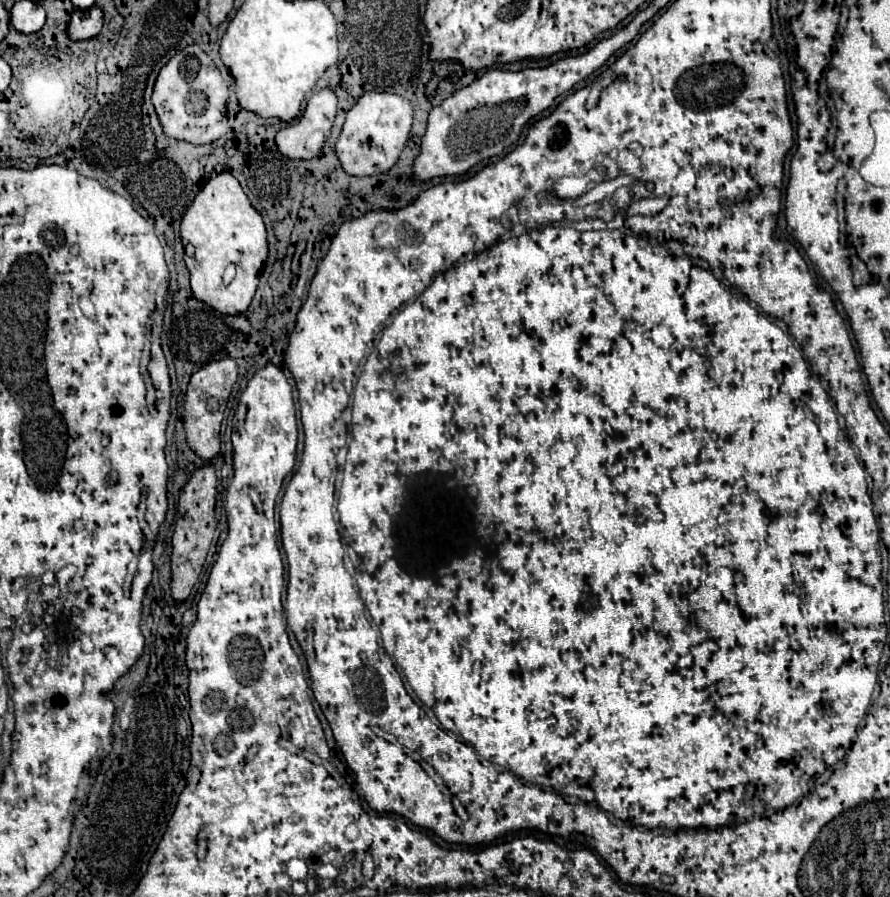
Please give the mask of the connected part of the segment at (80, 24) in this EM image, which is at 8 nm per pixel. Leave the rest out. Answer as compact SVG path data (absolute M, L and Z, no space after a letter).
M97 6L87 10L75 10L67 26L67 36L71 40L87 40L97 36L101 32L101 26L103 26L103 12Z

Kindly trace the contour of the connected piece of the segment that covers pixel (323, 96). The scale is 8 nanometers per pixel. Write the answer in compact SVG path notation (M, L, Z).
M323 88L315 92L303 116L295 122L289 124L287 128L277 132L277 146L279 150L297 160L307 160L319 156L323 142L331 134L331 126L337 114L337 96L331 88Z

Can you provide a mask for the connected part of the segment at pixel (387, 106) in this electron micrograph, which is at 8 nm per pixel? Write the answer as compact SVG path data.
M367 92L347 112L341 136L335 144L343 170L351 176L385 174L399 160L413 126L413 106L409 100L389 92Z

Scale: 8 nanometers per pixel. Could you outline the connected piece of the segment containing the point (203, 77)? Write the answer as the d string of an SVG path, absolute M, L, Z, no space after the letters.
M185 46L159 72L153 88L153 106L169 138L191 144L211 144L227 134L227 84L213 60L197 46Z

